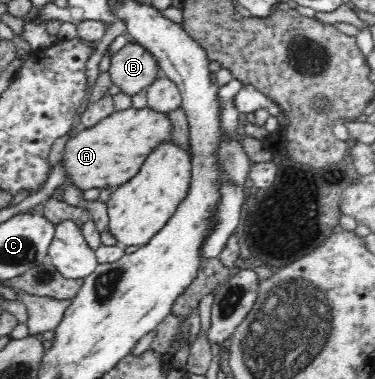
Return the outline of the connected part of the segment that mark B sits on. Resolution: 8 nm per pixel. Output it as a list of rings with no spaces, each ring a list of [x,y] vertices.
[[[129,40],[124,47],[111,56],[108,73],[112,77],[112,83],[120,87],[122,93],[130,96],[140,92],[142,88],[148,88],[158,78],[158,61],[146,47]]]

